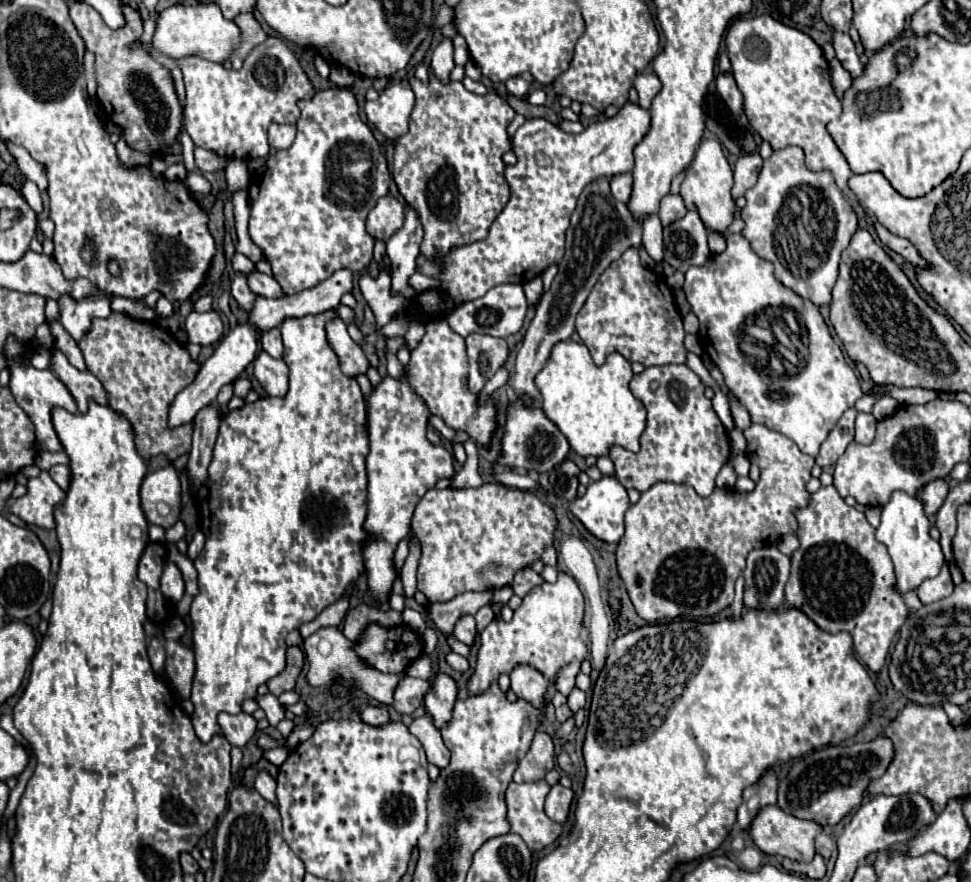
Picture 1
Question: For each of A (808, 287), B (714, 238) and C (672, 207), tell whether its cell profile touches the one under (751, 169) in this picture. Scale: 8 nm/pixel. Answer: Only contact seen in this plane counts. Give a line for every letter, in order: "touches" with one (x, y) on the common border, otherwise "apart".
A: touches (756, 179)
B: apart
C: apart

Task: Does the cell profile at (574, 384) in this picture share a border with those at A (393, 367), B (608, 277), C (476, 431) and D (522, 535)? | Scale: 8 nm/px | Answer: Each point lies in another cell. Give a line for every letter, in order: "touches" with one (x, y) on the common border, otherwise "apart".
A: apart
B: touches (605, 358)
C: apart
D: apart

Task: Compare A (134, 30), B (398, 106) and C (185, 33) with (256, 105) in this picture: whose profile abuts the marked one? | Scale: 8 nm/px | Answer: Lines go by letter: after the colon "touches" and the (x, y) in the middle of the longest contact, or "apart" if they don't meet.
A: touches (183, 116)
B: apart
C: touches (201, 57)

